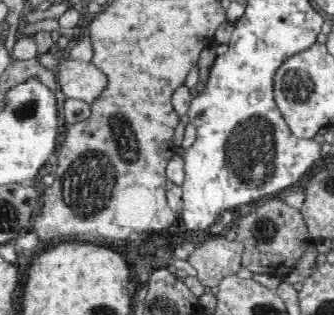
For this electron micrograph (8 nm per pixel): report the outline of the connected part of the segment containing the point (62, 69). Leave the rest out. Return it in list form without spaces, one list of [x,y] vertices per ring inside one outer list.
[[[47,52],[40,55],[39,62],[45,69],[51,69],[55,73],[55,81],[61,85],[66,98],[82,99],[91,105],[106,86],[106,75],[92,63],[55,59]]]

